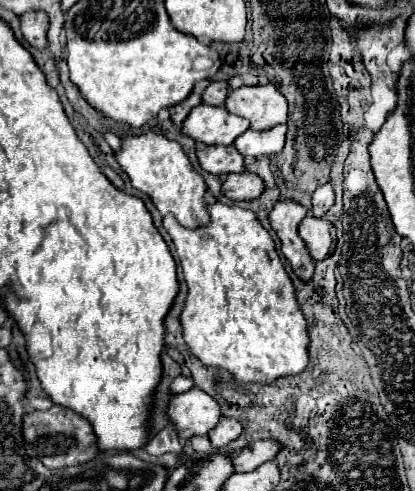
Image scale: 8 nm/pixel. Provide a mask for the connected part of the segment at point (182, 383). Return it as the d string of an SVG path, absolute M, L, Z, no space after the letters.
M181 374L173 380L170 388L173 393L180 394L190 390L194 385L192 378L187 378Z

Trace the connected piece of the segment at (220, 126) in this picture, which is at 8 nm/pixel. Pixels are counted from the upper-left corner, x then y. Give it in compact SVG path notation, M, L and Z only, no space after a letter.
M200 104L192 108L182 124L182 132L204 144L230 146L242 132L250 128L250 122L242 116L230 114L224 106Z

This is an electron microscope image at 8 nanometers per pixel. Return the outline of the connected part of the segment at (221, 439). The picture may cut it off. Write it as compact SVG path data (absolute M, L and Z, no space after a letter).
M220 418L220 422L208 432L208 438L212 442L212 446L216 448L222 448L226 446L228 442L232 442L234 438L238 438L242 432L242 424L234 418Z

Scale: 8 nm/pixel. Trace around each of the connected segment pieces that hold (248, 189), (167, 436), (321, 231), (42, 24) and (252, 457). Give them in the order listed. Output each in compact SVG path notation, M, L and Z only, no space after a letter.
M252 172L228 174L222 184L222 194L230 200L256 200L264 192L264 182Z
M168 426L168 428L160 430L154 438L148 440L148 444L144 446L144 450L146 450L150 456L162 456L162 454L166 454L166 452L180 454L180 452L182 452L182 444L180 444L180 440L178 440L176 428Z
M308 214L300 222L300 238L304 240L310 256L316 262L324 260L332 246L332 222L324 218L314 218Z
M42 10L36 12L26 12L20 16L22 22L22 34L24 38L38 50L44 50L48 40L46 40L46 32L48 32L48 14Z
M256 440L256 442L250 442L244 450L240 450L234 456L234 468L238 472L254 470L254 468L258 468L264 462L274 460L280 448L282 448L282 444L278 444L276 440Z

